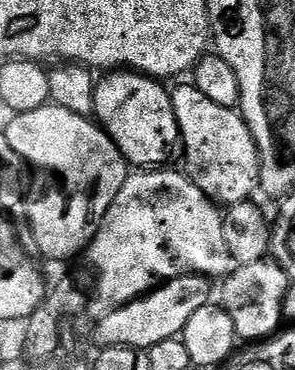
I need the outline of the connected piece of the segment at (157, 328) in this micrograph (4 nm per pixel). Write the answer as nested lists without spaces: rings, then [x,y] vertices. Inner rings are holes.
[[[199,275],[175,277],[172,281],[163,282],[152,292],[118,307],[110,315],[99,318],[97,325],[100,326],[96,333],[100,336],[101,346],[146,351],[154,347],[154,343],[162,343],[162,339],[180,337],[186,323],[190,323],[190,315],[194,315],[198,307],[213,300],[212,285],[209,278]]]

